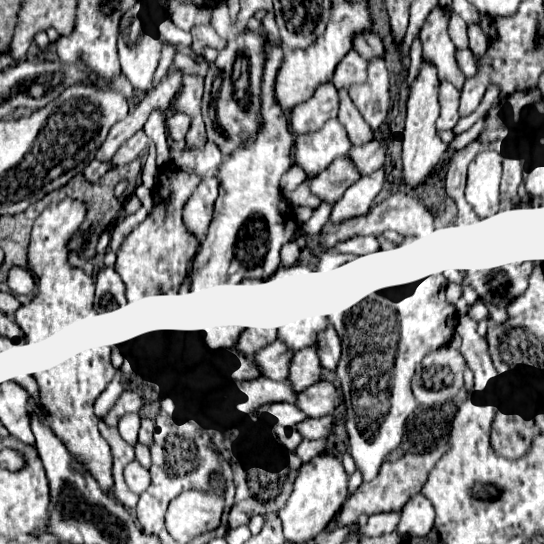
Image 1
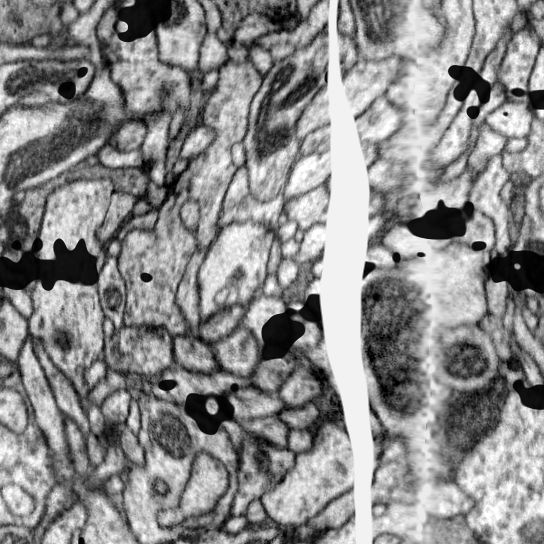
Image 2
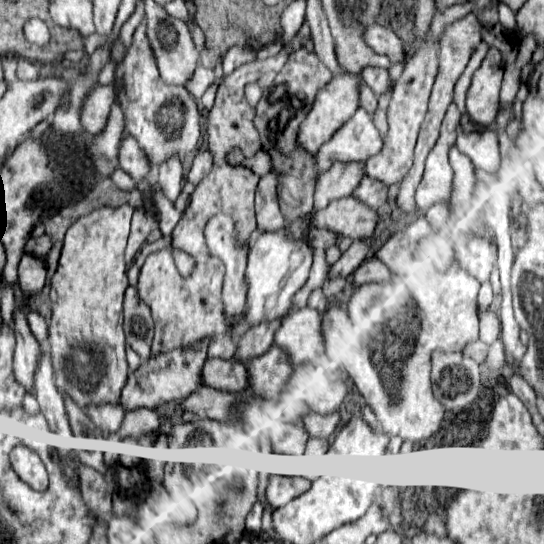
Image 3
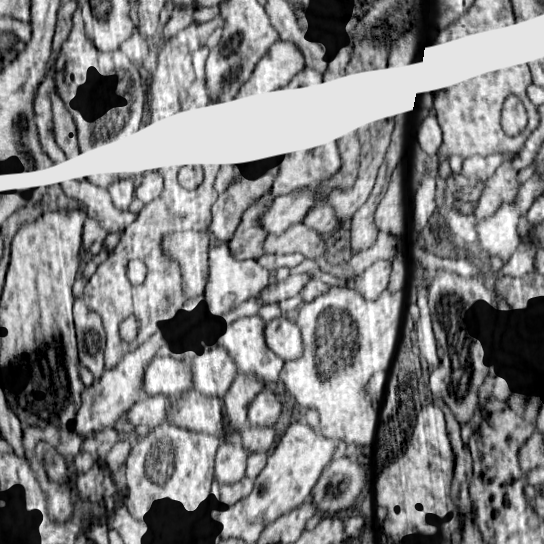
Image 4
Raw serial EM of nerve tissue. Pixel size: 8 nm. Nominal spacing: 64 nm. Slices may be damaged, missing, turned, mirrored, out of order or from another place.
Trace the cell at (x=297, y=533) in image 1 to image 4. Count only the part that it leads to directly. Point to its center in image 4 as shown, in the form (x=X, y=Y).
(x=294, y=470)

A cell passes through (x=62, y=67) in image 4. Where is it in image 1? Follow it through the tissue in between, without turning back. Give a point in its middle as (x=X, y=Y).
(x=100, y=1)

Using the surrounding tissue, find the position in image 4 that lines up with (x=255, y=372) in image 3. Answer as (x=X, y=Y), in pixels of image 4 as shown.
(x=207, y=368)

